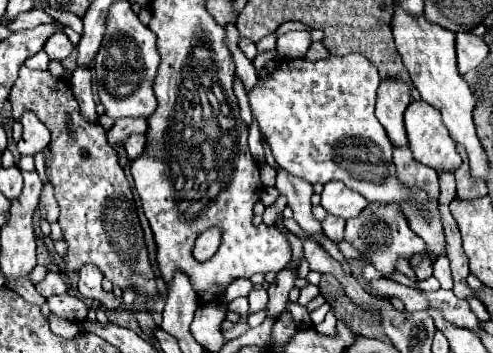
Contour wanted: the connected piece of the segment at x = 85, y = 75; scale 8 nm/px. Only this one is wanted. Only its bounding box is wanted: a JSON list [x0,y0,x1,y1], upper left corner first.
[71,65,97,121]

